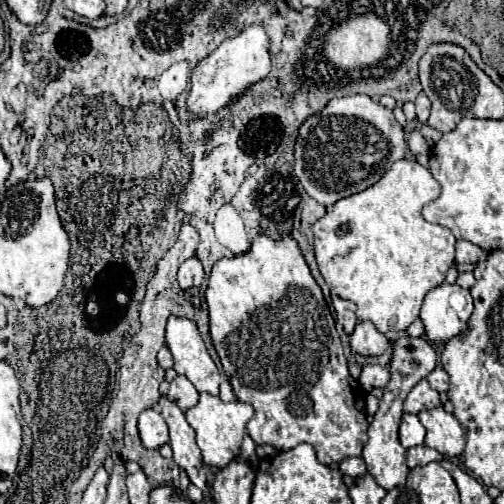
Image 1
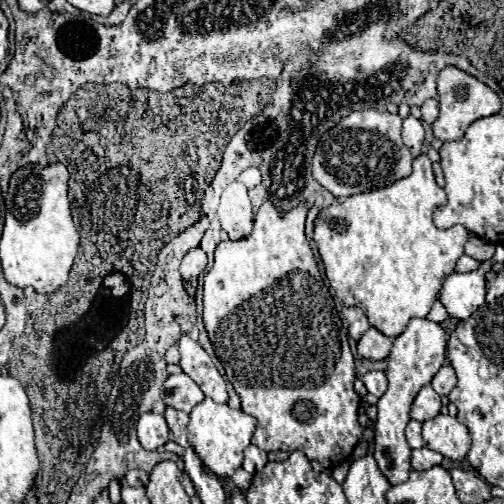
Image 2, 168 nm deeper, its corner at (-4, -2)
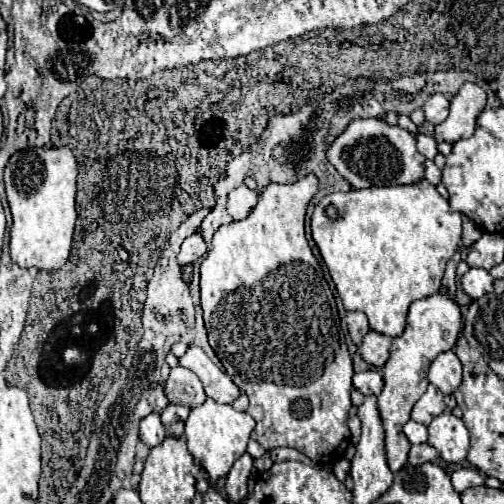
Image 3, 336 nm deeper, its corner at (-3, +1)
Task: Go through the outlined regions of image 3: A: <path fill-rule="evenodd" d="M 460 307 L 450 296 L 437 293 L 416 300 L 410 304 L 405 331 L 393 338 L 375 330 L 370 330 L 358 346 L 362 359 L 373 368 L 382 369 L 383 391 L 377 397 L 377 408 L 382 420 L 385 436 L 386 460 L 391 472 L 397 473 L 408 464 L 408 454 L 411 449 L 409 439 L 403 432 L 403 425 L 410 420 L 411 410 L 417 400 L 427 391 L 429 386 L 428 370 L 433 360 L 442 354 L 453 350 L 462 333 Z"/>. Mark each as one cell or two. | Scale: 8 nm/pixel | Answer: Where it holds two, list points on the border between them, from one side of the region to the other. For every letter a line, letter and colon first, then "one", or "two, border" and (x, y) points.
A: two, border (393, 338), (390, 343), (388, 358), (382, 368)

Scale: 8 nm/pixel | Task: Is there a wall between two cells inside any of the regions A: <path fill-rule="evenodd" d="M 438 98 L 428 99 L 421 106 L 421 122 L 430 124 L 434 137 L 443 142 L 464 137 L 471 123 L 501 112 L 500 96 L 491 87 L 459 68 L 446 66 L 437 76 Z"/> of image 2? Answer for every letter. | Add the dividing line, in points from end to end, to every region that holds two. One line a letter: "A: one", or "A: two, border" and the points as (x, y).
A: two, border (438, 98), (438, 115), (431, 124)

